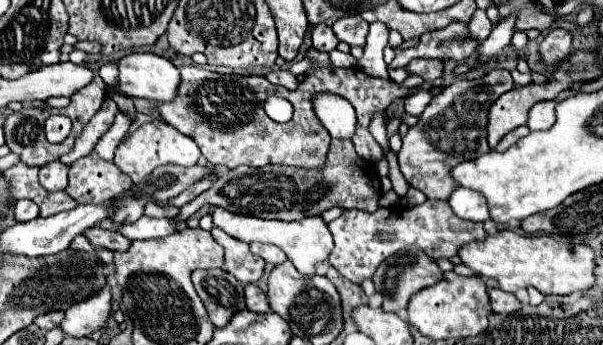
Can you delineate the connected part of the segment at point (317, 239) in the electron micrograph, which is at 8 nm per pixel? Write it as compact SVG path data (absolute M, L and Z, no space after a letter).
M215 208L211 216L213 216L213 224L217 228L221 228L223 232L227 232L229 236L233 236L241 242L247 242L247 244L267 242L267 244L279 246L303 276L313 276L315 266L319 262L323 262L333 250L331 232L327 230L327 224L323 222L321 216L303 218L299 222L275 222L275 220L259 220L255 216L235 214L225 210L225 208Z

